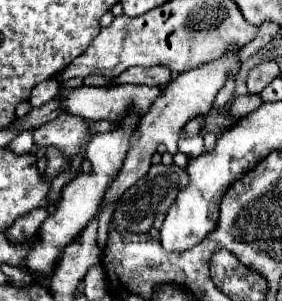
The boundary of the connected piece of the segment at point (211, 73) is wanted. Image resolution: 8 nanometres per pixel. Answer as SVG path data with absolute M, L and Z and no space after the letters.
M232 45L232 49L226 49L226 51L224 51L224 57L218 57L216 61L210 61L210 63L204 63L204 65L198 65L196 69L178 73L178 75L160 91L160 97L156 97L156 101L152 103L152 109L148 109L148 113L140 119L138 129L134 131L134 135L132 135L132 139L130 139L130 149L128 149L124 167L122 167L122 171L118 173L120 177L116 177L114 183L110 185L110 189L106 191L104 205L116 201L128 187L132 187L140 177L144 177L144 175L148 173L148 169L150 169L150 159L152 159L152 155L156 153L156 147L158 147L160 143L168 143L168 141L170 141L170 155L176 153L178 135L180 135L180 131L184 129L184 125L186 125L190 119L198 117L198 115L206 115L206 113L212 109L212 101L214 101L216 93L224 87L226 79L238 75L238 71L240 71L240 67L242 67L242 63L240 63L240 59L238 59L238 51L240 51L240 47Z

